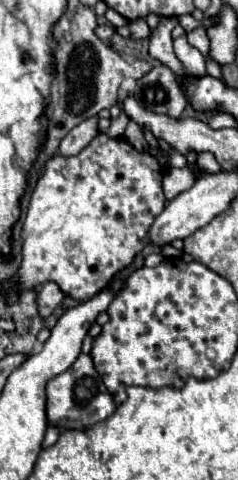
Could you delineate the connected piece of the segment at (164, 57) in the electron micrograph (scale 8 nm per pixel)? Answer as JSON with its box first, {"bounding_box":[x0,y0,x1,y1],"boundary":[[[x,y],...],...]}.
{"bounding_box":[149,18,189,80],"boundary":[[[161,18],[157,30],[151,32],[149,38],[149,54],[153,58],[157,58],[159,62],[163,62],[165,66],[169,66],[181,80],[189,78],[189,72],[185,70],[185,66],[177,60],[175,52],[173,52],[173,38],[171,38],[171,30],[177,26],[177,18]]]}

